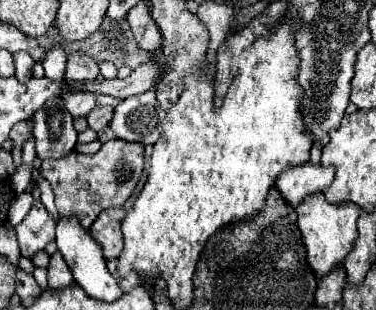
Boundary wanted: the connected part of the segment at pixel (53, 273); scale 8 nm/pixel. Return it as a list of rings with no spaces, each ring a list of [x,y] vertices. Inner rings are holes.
[[[59,253],[51,255],[51,263],[49,263],[47,273],[49,273],[49,285],[47,285],[47,289],[51,289],[51,291],[69,287],[69,285],[73,283],[71,271],[69,271],[69,267],[63,263],[63,259],[61,259]]]

